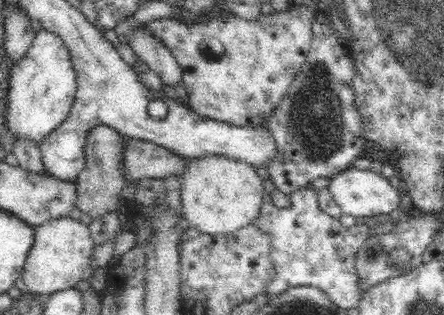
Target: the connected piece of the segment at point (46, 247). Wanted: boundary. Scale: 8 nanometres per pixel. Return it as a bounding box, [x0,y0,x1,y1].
[21,217,94,297]

